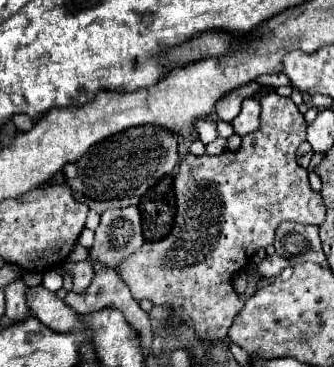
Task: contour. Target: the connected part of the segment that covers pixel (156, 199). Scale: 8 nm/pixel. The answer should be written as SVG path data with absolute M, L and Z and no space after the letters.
M163 177L147 195L141 197L139 211L143 219L143 237L145 241L163 239L171 227L175 217L175 197L173 197L173 177Z

